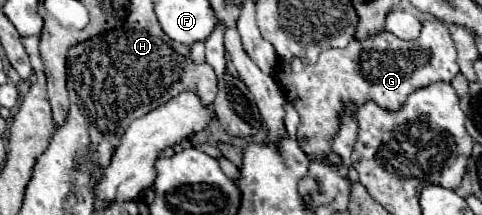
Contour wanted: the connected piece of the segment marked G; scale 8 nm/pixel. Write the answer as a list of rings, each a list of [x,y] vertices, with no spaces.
[[[433,18],[433,20],[423,22],[421,36],[417,40],[411,40],[411,42],[401,40],[401,38],[397,38],[397,36],[393,36],[389,32],[381,32],[379,36],[367,38],[363,42],[351,40],[347,48],[325,50],[325,52],[319,54],[317,64],[305,66],[299,58],[293,58],[291,64],[279,62],[277,68],[275,68],[275,80],[285,88],[285,98],[295,104],[295,108],[297,108],[297,112],[301,116],[299,134],[297,134],[299,148],[305,154],[315,154],[315,156],[319,154],[319,156],[327,156],[333,162],[341,162],[337,156],[331,154],[329,140],[335,136],[335,132],[339,128],[337,114],[339,114],[339,110],[343,106],[347,106],[349,102],[353,102],[355,108],[351,112],[355,114],[357,108],[371,98],[371,100],[375,100],[383,108],[397,110],[415,88],[427,86],[427,84],[433,84],[433,82],[439,82],[439,80],[451,82],[455,78],[455,74],[459,72],[459,66],[457,66],[455,58],[457,58],[457,50],[455,50],[455,42],[451,38],[451,32],[449,32],[449,24],[443,22],[443,20]]]

